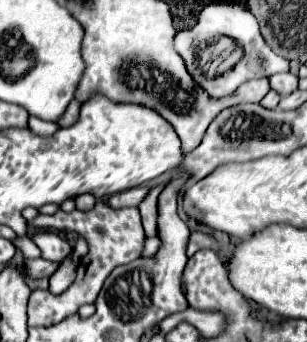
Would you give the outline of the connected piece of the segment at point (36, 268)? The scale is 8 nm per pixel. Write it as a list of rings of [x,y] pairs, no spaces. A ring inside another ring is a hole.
[[[34,258],[34,260],[24,260],[24,274],[28,278],[46,278],[46,276],[52,276],[54,270],[58,268],[58,264],[52,264],[52,262],[46,262],[42,258]]]

